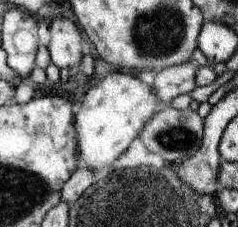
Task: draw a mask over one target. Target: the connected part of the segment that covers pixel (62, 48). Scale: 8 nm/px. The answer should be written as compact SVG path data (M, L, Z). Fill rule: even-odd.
M52 17L48 23L50 39L47 45L49 59L61 72L80 63L82 46L80 31L67 17Z

